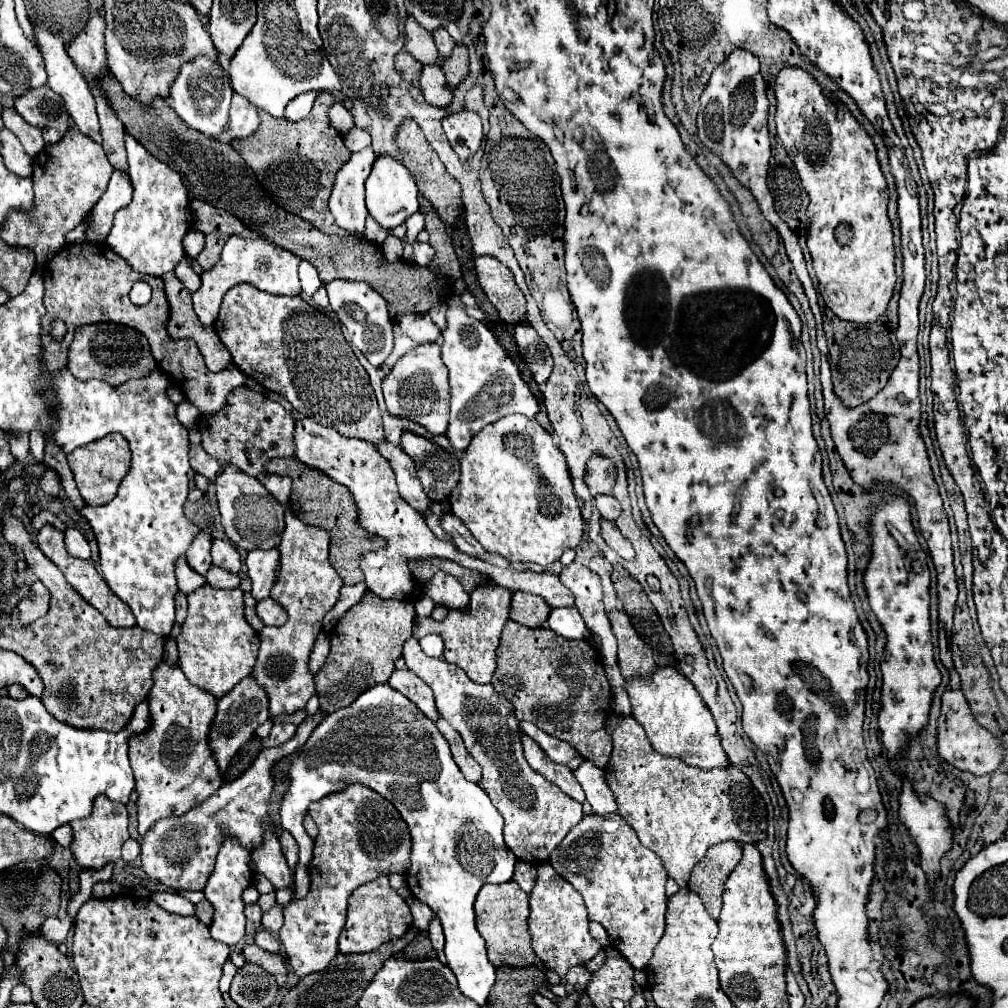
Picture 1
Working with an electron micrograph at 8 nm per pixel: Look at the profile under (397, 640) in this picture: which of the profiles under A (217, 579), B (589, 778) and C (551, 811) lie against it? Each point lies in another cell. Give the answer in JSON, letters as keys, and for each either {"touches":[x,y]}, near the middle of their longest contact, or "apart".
{"A":"apart","B":"apart","C":{"touches":[402,646]}}

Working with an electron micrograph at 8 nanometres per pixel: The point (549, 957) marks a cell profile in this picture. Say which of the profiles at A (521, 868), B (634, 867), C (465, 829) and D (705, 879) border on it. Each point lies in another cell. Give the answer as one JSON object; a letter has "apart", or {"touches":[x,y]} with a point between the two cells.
{"A":{"touches":[535,880]},"B":{"touches":[572,886]},"C":"apart","D":"apart"}

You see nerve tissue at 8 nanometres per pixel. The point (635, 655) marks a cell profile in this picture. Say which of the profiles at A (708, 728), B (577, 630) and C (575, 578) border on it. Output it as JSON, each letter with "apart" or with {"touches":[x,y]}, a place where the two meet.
{"A":{"touches":[634,679]},"B":"apart","C":{"touches":[614,636]}}

